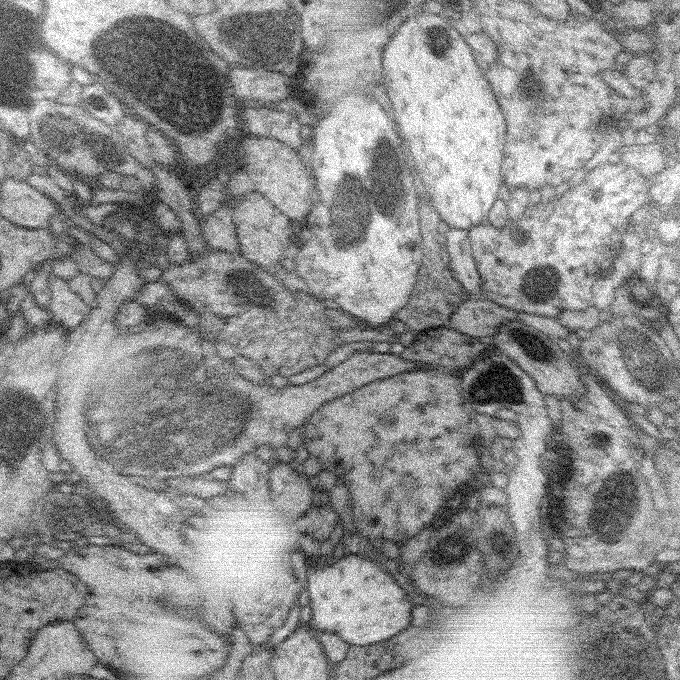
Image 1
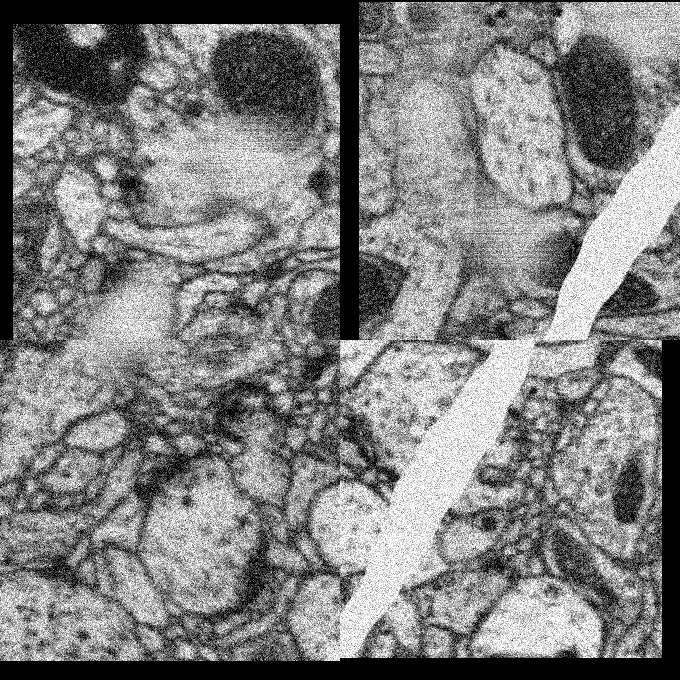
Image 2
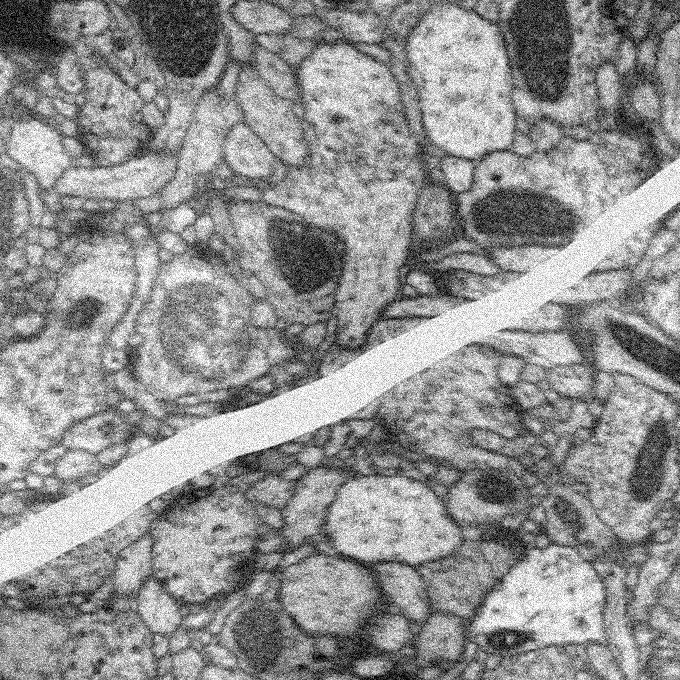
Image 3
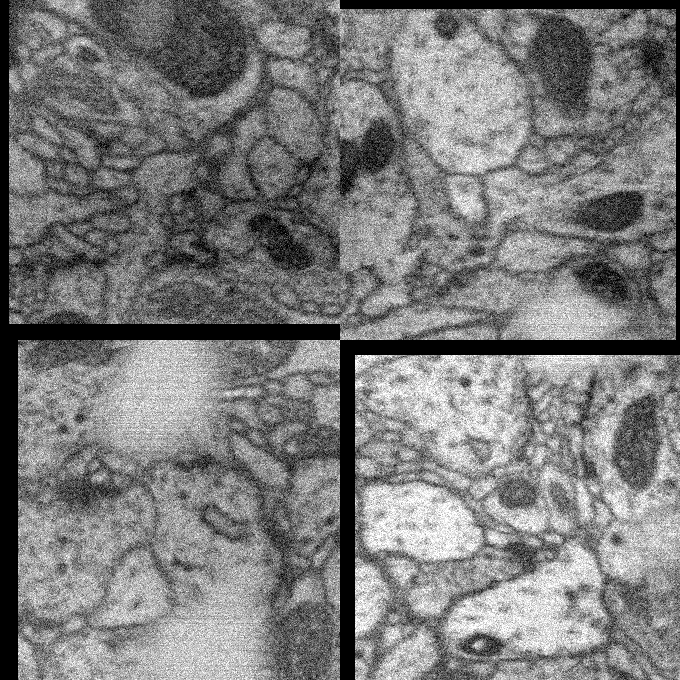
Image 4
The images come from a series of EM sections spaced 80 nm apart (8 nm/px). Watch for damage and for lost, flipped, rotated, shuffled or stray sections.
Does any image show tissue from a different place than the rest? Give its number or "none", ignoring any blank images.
none

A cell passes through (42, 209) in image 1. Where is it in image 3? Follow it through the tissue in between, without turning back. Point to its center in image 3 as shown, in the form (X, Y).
(38, 147)

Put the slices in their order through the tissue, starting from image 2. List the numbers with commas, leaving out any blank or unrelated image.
2, 3, 4, 1

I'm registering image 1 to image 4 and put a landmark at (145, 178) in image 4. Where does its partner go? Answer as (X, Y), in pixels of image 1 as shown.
(139, 222)

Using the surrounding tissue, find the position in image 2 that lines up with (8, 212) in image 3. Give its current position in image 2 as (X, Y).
(37, 250)

